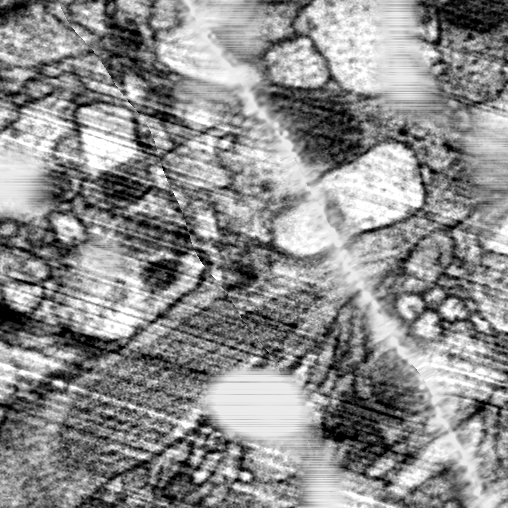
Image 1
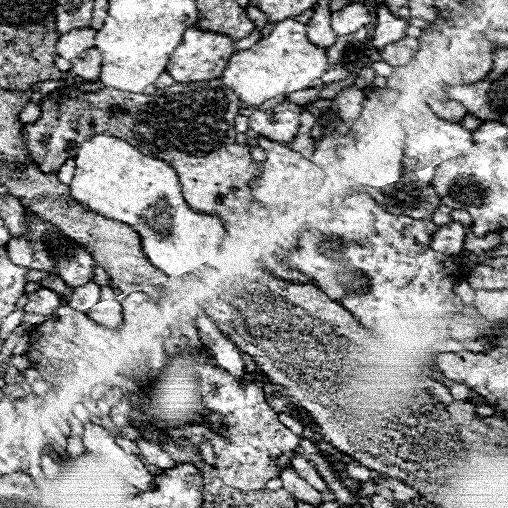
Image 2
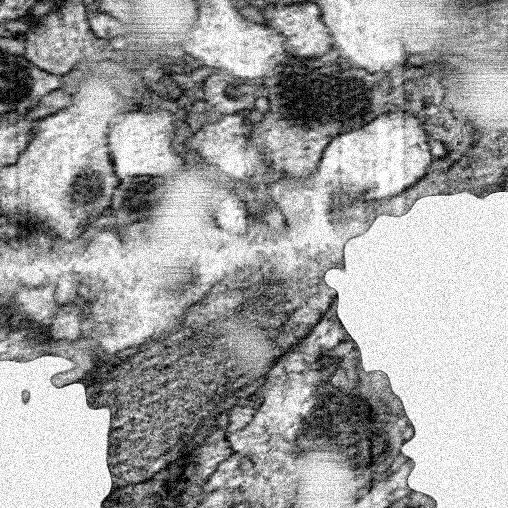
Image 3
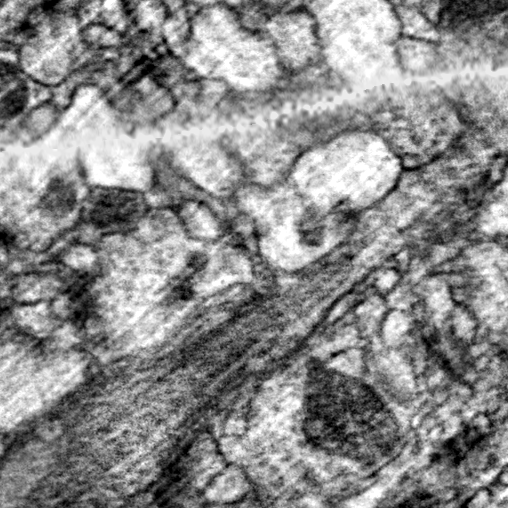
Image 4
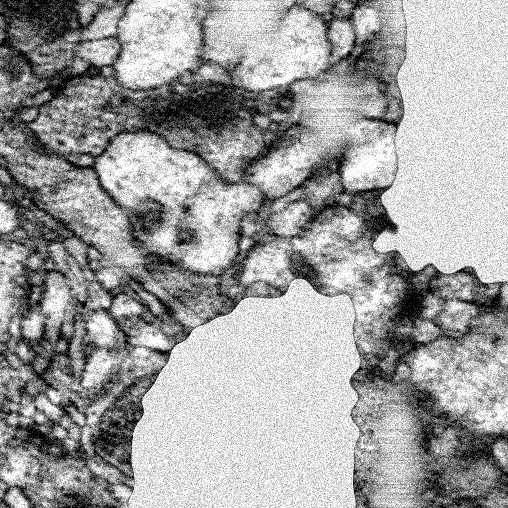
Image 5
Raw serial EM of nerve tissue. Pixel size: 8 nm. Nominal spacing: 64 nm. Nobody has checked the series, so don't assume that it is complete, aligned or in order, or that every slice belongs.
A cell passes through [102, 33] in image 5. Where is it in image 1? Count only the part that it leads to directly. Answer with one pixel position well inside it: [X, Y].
[424, 56]

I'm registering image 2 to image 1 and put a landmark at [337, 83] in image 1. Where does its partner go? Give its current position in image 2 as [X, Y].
[158, 75]

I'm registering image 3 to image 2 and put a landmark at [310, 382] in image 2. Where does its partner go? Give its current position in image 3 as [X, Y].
[217, 384]

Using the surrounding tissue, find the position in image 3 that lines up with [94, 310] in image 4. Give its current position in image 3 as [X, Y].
[101, 296]

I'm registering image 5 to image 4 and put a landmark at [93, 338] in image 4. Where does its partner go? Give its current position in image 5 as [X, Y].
[403, 337]

